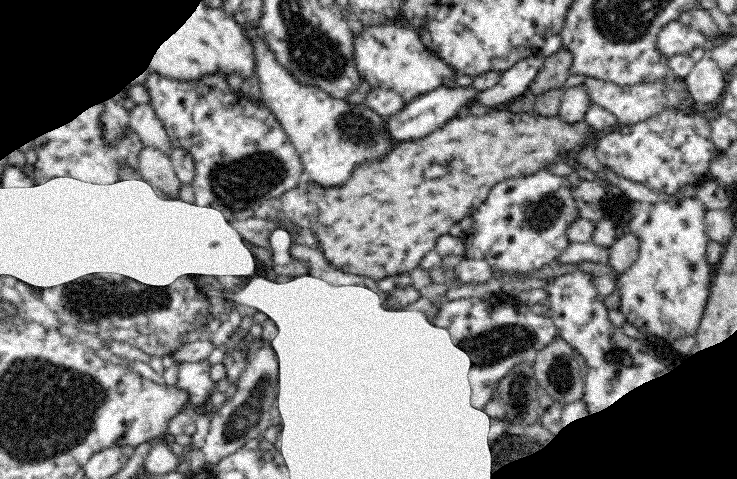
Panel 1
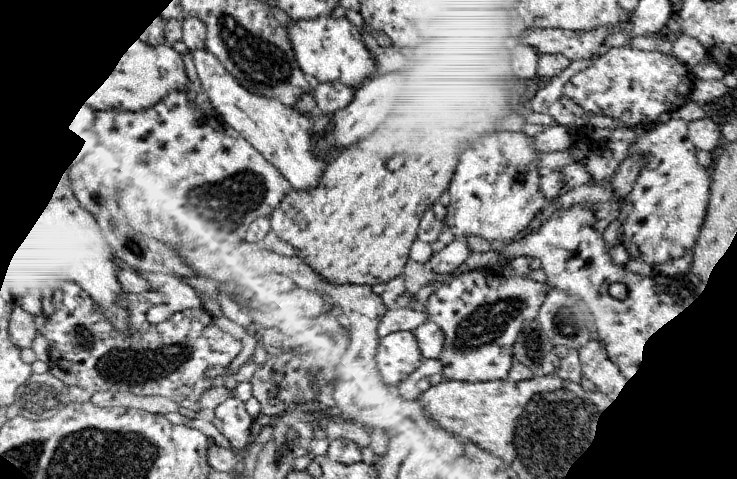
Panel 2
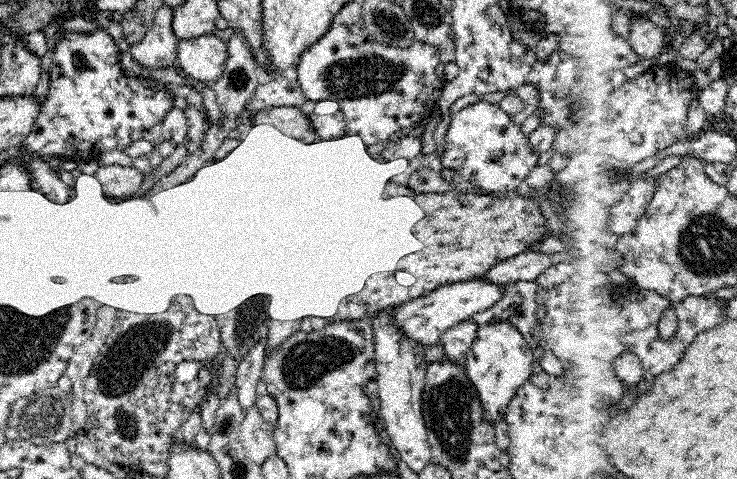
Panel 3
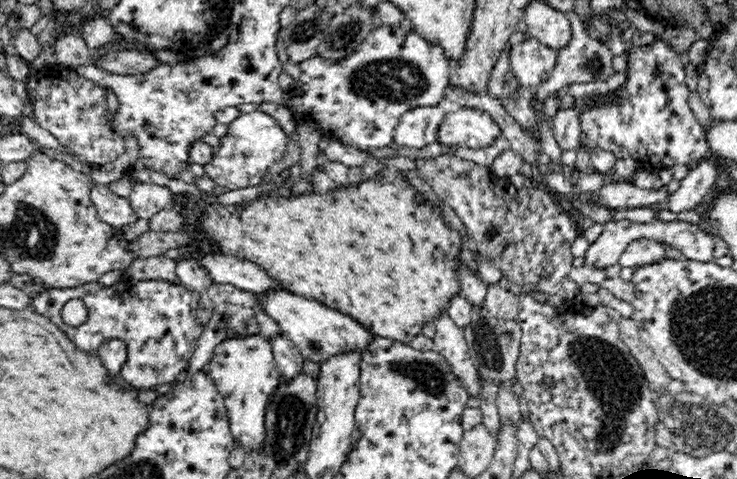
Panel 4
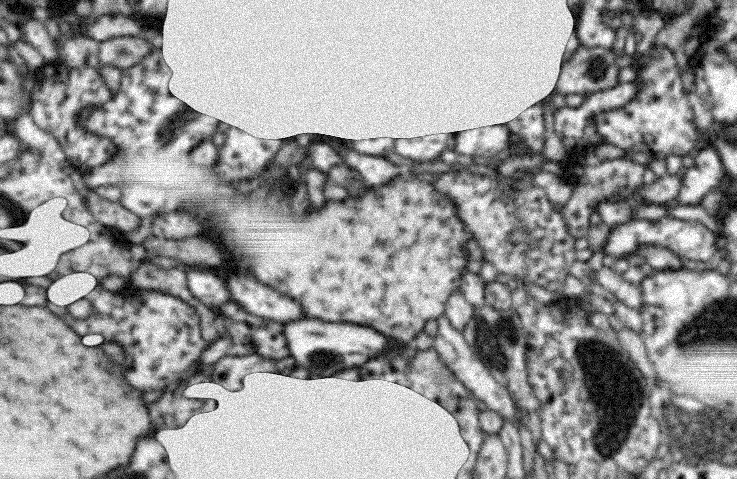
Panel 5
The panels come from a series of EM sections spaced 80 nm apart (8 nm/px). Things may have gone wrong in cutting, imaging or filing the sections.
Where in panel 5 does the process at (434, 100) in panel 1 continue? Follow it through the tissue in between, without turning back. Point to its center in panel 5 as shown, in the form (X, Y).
(326, 349)

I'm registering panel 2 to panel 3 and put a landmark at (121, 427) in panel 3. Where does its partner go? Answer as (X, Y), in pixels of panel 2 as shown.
(77, 337)

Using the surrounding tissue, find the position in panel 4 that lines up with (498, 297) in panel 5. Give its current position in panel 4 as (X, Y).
(505, 309)

